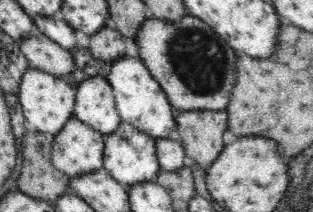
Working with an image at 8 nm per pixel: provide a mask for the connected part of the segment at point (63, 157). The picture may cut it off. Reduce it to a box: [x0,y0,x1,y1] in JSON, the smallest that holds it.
[51,116,104,177]

